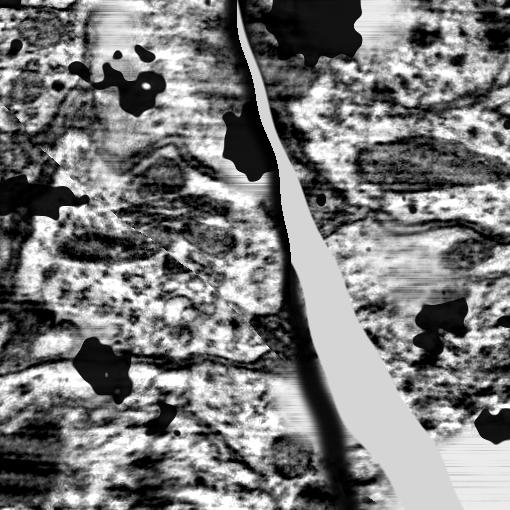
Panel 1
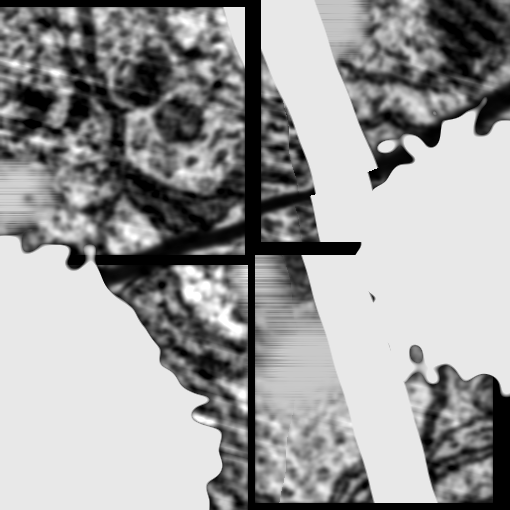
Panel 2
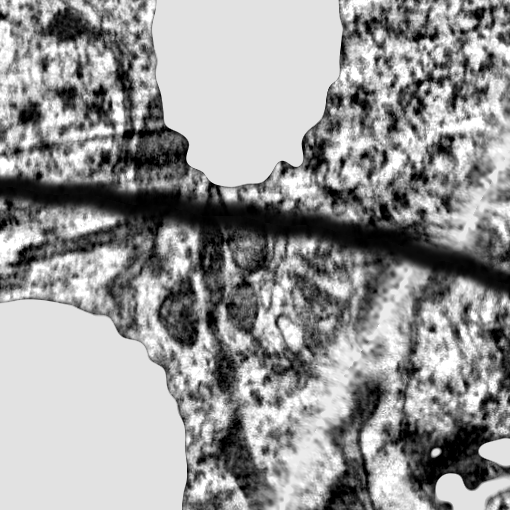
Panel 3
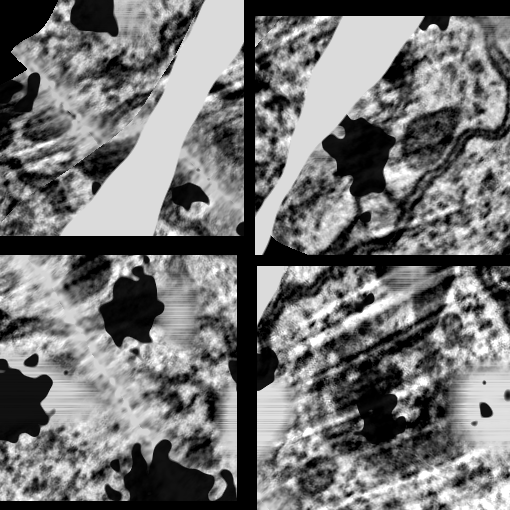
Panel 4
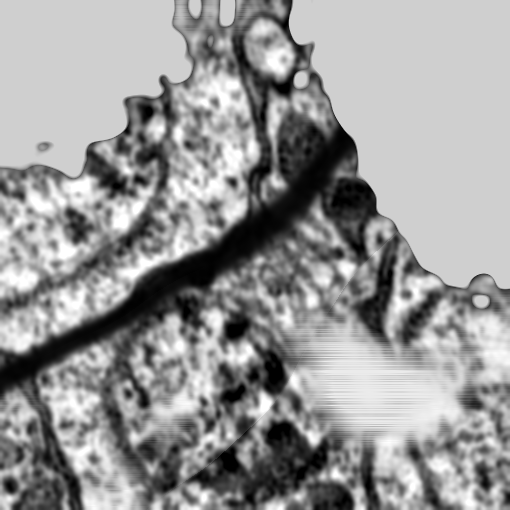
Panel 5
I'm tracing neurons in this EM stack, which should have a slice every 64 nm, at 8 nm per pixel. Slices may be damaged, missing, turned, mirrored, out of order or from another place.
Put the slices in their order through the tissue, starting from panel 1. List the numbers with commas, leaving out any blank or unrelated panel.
1, 2, 3, 4, 5

